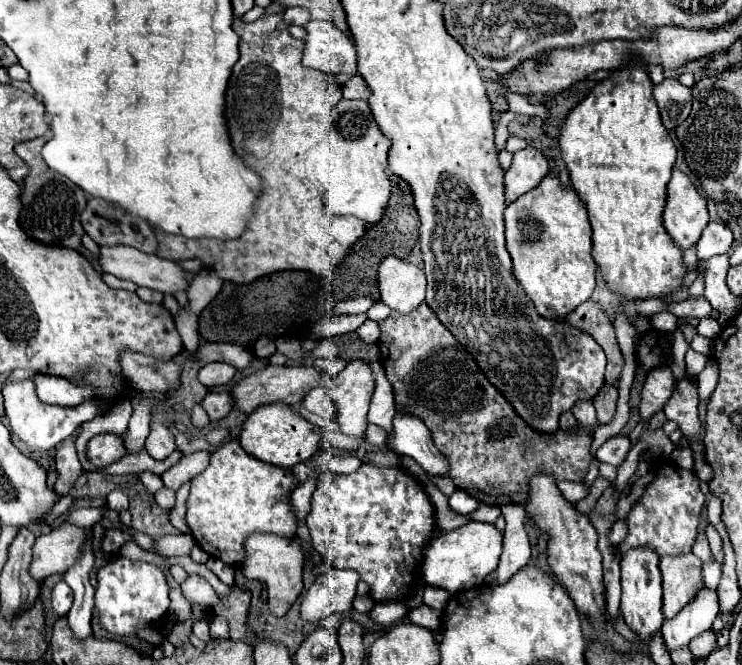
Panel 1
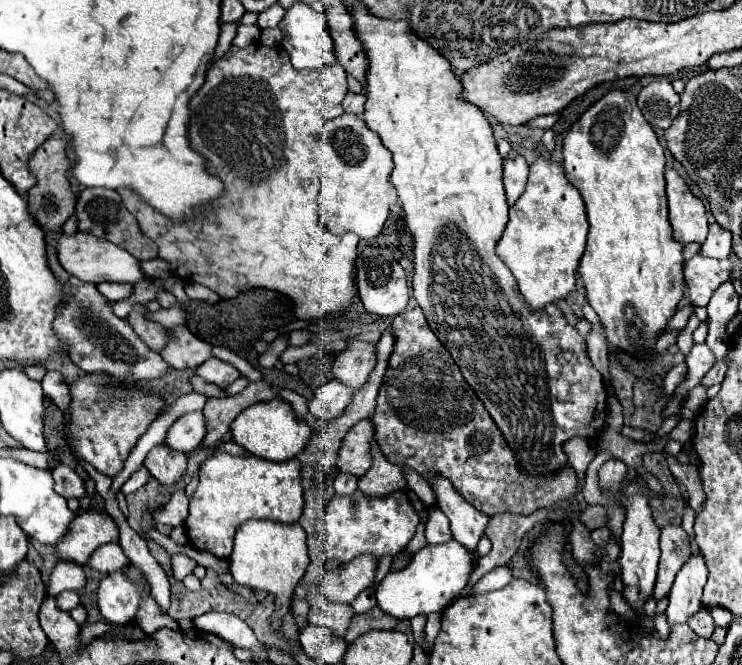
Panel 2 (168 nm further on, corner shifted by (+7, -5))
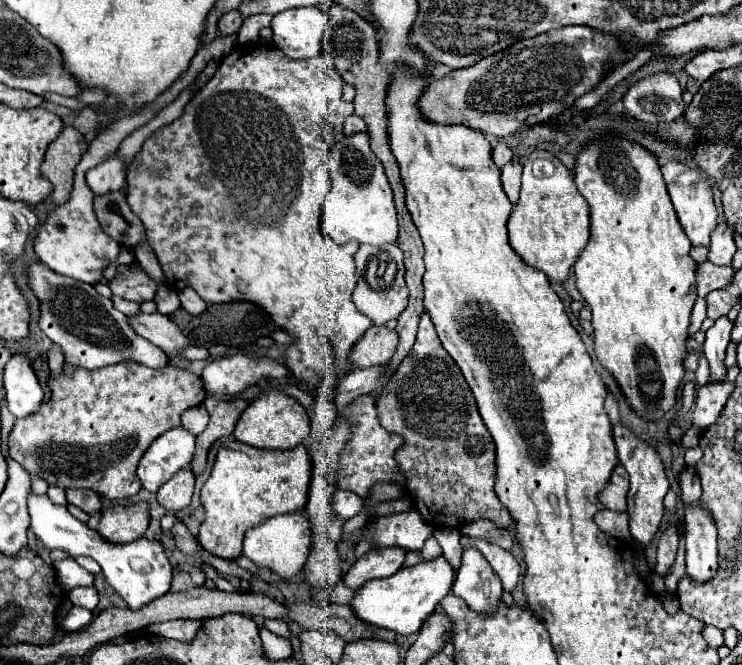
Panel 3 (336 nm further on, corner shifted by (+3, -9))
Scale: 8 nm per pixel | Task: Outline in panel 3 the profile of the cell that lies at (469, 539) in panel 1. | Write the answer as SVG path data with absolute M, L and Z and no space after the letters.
M441 554L433 560L425 560L421 564L401 568L389 578L367 582L367 586L363 586L363 590L355 592L351 608L365 622L371 622L375 626L389 628L401 636L407 636L407 634L419 632L423 622L437 610L439 602L451 592L455 576L457 576L457 572Z

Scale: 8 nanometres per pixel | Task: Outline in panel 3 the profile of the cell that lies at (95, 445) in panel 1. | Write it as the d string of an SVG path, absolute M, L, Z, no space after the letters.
M125 362L119 366L105 366L103 370L75 370L75 366L63 366L63 372L49 380L51 400L43 402L41 410L31 418L15 422L9 434L9 454L27 472L39 474L47 484L61 488L91 488L105 498L129 498L141 490L137 478L137 464L151 442L165 430L181 424L179 416L183 410L199 406L205 400L203 382L199 376L165 366L163 370L151 370L137 362Z

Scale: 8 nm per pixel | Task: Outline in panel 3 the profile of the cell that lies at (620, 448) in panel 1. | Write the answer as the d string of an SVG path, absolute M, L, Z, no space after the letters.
M617 464L609 476L609 482L605 484L605 488L599 492L599 502L609 508L609 510L617 510L623 512L627 508L625 496L629 490L629 478L627 472L621 464Z

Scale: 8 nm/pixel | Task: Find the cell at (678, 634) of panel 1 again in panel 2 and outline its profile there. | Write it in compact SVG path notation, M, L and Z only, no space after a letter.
M703 554L691 556L683 570L679 570L673 588L669 592L669 606L667 606L667 622L671 626L685 624L691 614L701 610L701 594L707 582L707 564Z

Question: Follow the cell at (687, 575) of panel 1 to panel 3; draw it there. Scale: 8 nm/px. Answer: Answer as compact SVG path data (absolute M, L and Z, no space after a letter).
M669 526L663 536L659 538L657 544L657 566L655 572L665 578L665 574L671 570L673 562L675 562L675 554L677 554L677 542L679 542L679 530L681 526Z

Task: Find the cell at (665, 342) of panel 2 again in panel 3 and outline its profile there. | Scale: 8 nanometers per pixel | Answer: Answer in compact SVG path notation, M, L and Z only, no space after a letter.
M697 298L691 314L691 324L689 324L689 338L695 336L695 332L701 328L701 322L705 318L705 298Z

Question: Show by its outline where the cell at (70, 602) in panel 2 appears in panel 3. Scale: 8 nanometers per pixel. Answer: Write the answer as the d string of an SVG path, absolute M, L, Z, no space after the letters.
M75 588L69 592L69 600L75 606L87 608L87 610L95 610L97 602L99 602L99 594L95 588Z

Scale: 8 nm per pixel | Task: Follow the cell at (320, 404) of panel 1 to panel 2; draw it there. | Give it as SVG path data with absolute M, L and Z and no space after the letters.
M331 380L317 390L315 398L309 404L309 410L317 418L331 420L331 418L337 418L349 402L351 402L351 388L343 386L343 382L339 380Z

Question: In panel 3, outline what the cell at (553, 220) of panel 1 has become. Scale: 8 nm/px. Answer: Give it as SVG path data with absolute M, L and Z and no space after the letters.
M535 150L523 164L521 198L509 218L509 244L519 258L543 272L549 282L565 282L569 270L589 242L589 204L577 192L571 170L551 152Z

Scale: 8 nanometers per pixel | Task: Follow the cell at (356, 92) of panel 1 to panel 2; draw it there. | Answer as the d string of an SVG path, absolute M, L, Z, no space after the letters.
M349 92L347 98L343 100L343 108L345 108L345 112L361 116L365 112L365 94L351 94Z

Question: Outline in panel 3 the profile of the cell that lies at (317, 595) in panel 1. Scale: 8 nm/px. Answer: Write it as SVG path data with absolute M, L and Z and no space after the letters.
M371 548L365 556L361 556L349 572L343 576L343 582L349 590L359 590L365 582L375 578L385 578L395 574L405 560L405 550L399 548Z

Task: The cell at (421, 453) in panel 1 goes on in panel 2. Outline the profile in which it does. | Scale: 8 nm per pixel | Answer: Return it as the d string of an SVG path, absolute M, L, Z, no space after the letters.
M433 476L433 490L437 496L437 506L445 512L445 516L451 520L451 532L453 532L453 540L457 540L459 544L463 544L467 548L467 552L473 556L473 562L479 562L477 556L477 544L483 536L483 530L489 522L489 516L481 514L479 510L475 510L469 502L465 502L455 488L451 486L451 482L447 482L445 478Z

